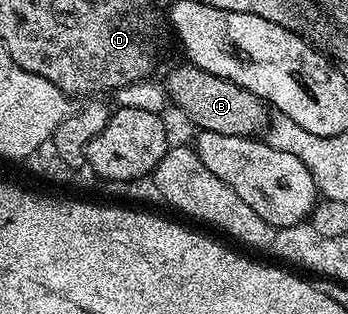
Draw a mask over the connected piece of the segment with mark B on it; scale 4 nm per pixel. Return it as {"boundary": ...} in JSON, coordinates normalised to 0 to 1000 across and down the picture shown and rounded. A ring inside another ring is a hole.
{"boundary":[[[546,204],[503,210],[466,252],[494,341],[506,338],[537,376],[563,389],[572,414],[624,420],[647,433],[733,433],[764,404],[773,363],[753,315],[727,293],[670,268],[612,229],[589,229]],[[744,414],[744,417],[741,417]]]}

